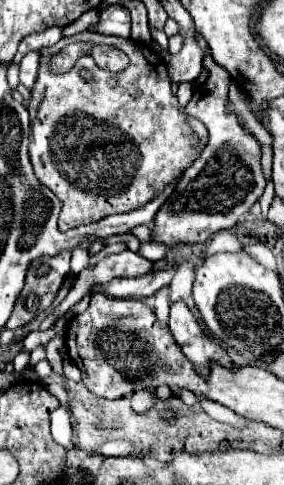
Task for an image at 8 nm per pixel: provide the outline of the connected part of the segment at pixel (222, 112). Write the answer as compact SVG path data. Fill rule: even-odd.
M205 58L203 66L209 70L209 80L193 88L193 98L185 110L207 126L209 142L201 158L185 170L173 194L155 216L153 240L165 244L207 242L215 232L235 226L239 216L249 212L265 190L265 178L261 172L261 144L239 124L237 116L229 112L229 72L211 58Z

